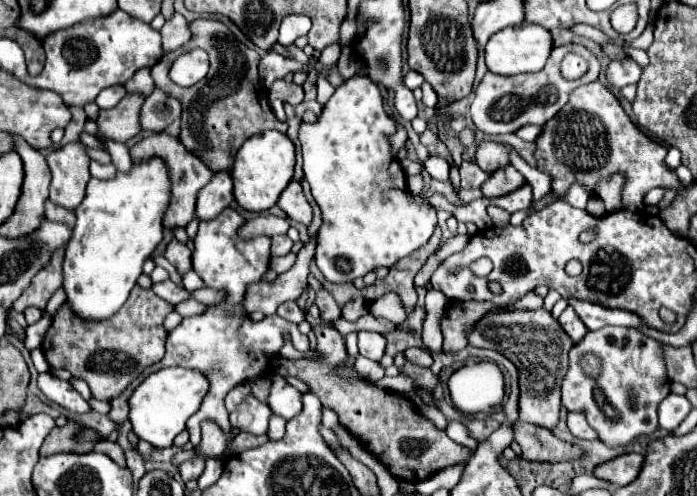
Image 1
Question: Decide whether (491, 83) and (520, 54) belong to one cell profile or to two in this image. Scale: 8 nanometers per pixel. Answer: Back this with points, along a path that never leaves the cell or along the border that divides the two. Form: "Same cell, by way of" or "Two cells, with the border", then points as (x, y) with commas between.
Two cells, with the border (488, 70), (501, 75), (536, 73), (545, 67), (554, 47)

